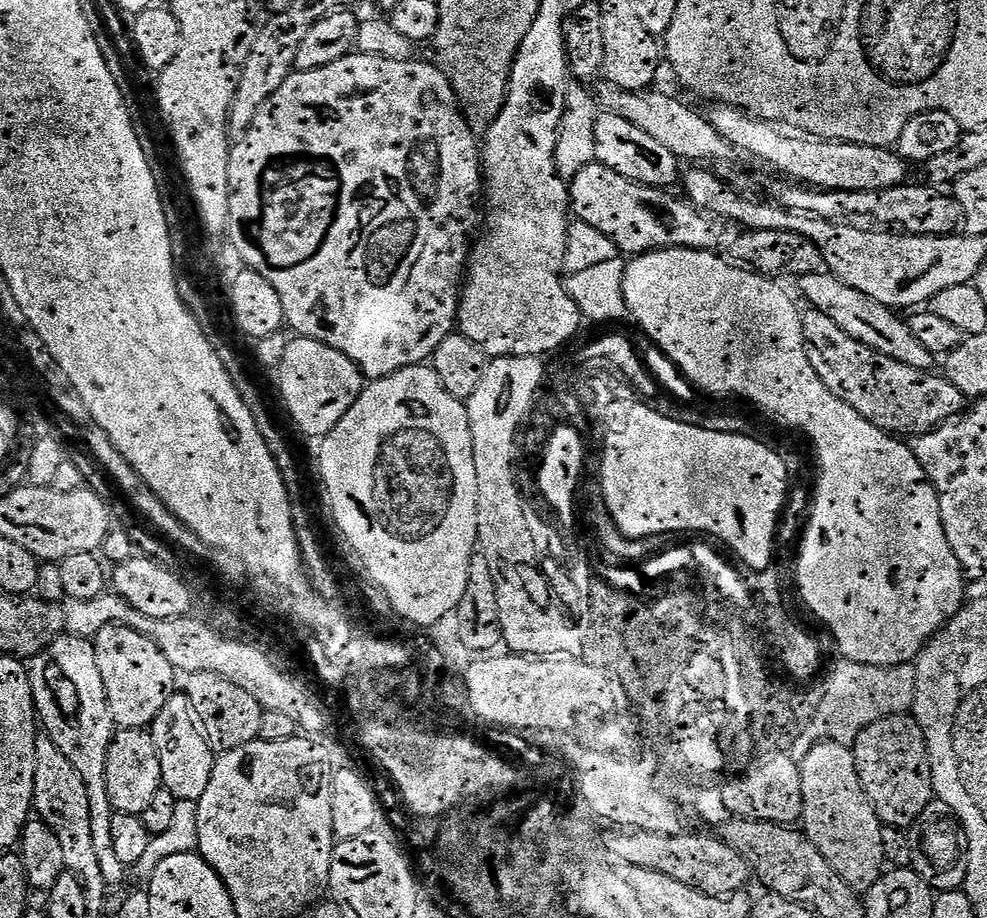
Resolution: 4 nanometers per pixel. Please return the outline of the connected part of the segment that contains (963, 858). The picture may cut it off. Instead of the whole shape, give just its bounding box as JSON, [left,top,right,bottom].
[910,799,967,893]

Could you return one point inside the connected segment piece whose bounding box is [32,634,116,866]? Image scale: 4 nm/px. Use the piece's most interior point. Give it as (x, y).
(71, 704)

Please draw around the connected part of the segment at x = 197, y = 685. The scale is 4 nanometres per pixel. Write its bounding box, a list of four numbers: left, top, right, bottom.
[187,672,265,752]

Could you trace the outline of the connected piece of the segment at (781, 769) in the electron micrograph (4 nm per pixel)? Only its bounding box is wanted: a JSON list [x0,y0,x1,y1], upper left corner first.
[723,756,804,825]

